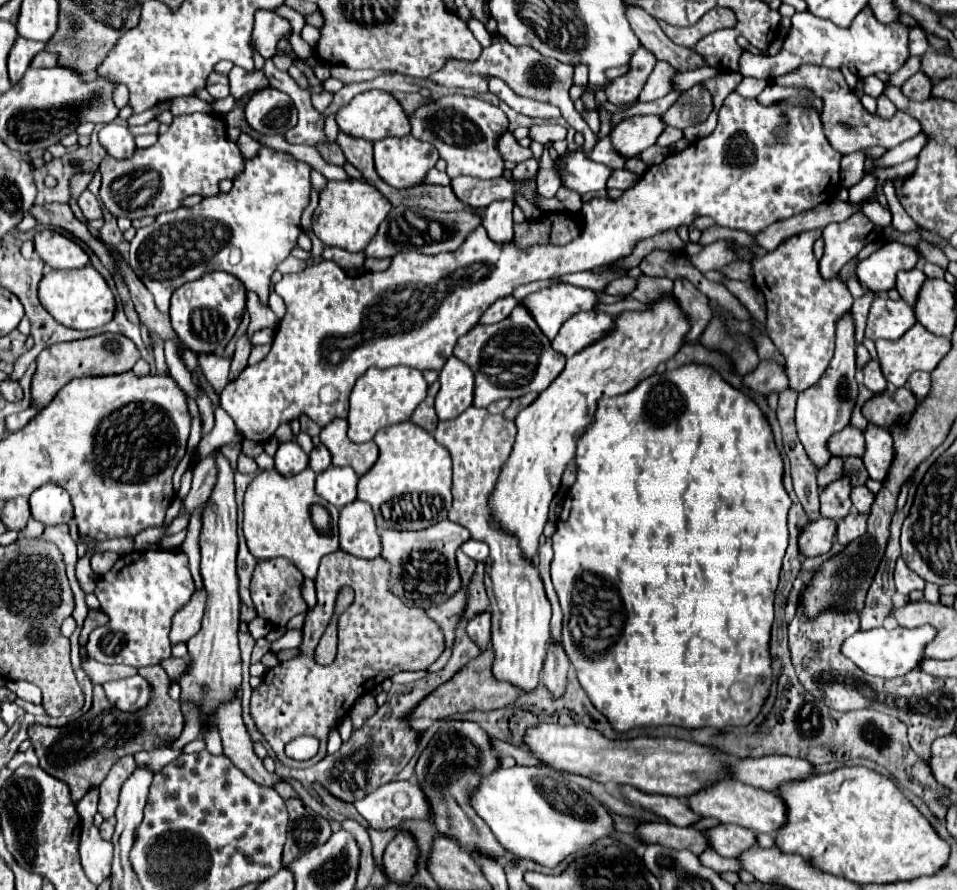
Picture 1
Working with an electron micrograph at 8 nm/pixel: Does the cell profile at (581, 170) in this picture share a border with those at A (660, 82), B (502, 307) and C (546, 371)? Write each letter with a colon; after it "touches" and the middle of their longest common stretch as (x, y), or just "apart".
A: apart
B: apart
C: apart

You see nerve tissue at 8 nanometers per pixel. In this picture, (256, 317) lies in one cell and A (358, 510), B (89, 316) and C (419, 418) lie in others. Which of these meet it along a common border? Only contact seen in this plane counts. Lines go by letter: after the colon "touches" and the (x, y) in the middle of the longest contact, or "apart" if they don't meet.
A: apart
B: apart
C: apart

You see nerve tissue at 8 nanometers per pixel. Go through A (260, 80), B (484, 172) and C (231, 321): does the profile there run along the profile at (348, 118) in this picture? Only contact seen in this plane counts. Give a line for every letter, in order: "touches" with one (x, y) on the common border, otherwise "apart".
A: apart
B: touches (409, 123)
C: apart

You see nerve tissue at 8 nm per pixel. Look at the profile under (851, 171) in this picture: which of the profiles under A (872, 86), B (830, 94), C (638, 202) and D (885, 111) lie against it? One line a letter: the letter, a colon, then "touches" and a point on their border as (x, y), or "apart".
A: apart
B: touches (853, 152)
C: touches (840, 170)
D: apart

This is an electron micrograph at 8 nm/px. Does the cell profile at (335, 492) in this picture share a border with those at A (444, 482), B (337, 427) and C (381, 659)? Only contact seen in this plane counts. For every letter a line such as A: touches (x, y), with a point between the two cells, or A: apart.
A: touches (356, 487)
B: touches (348, 466)
C: apart

